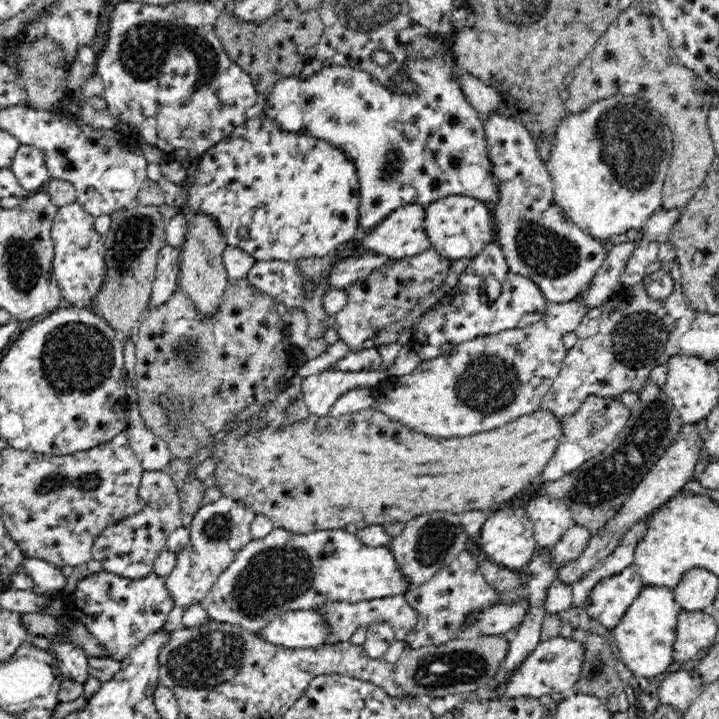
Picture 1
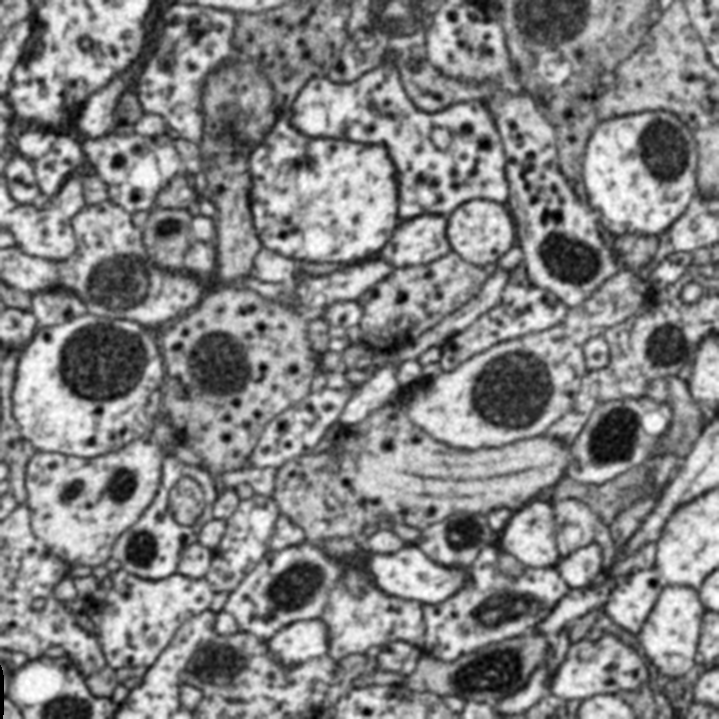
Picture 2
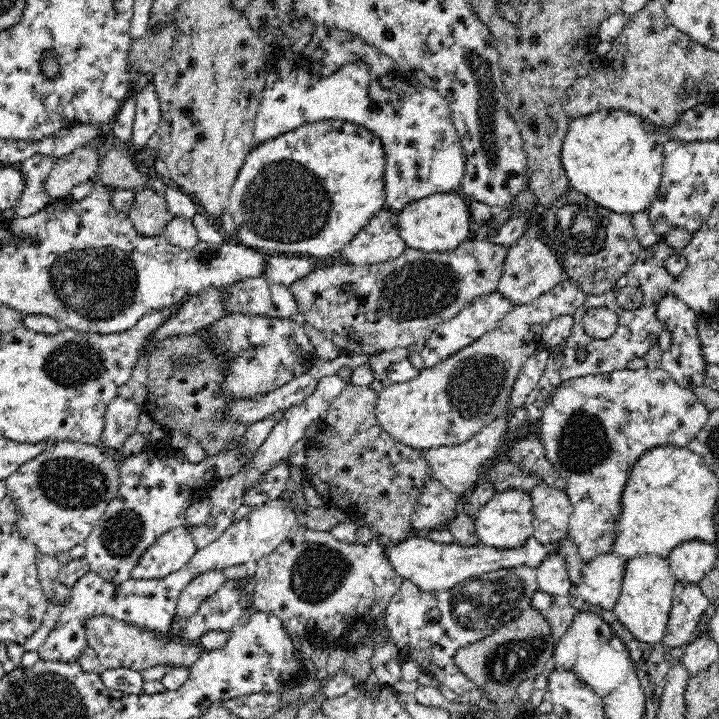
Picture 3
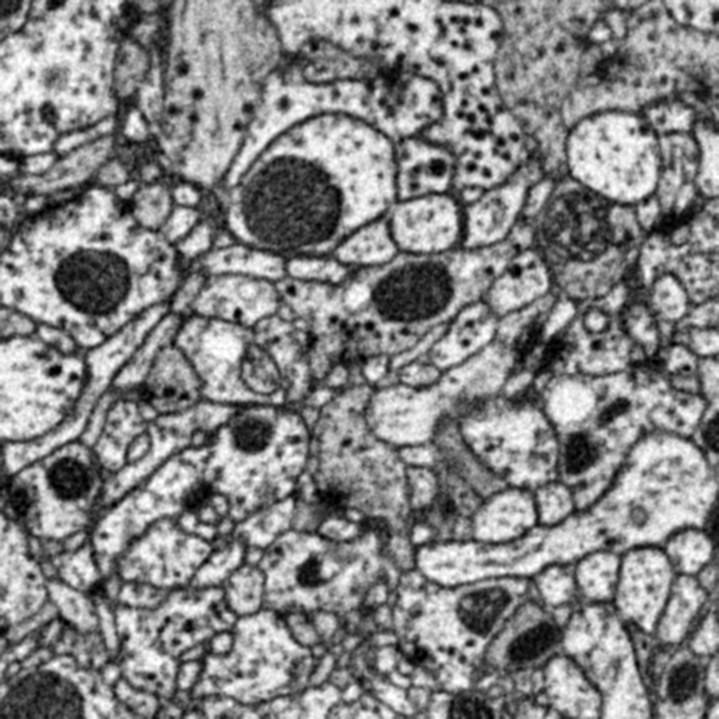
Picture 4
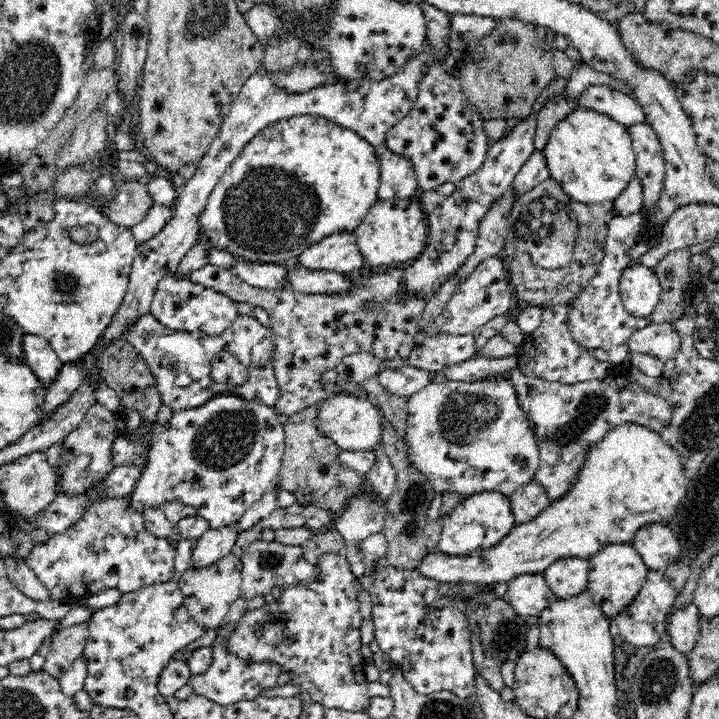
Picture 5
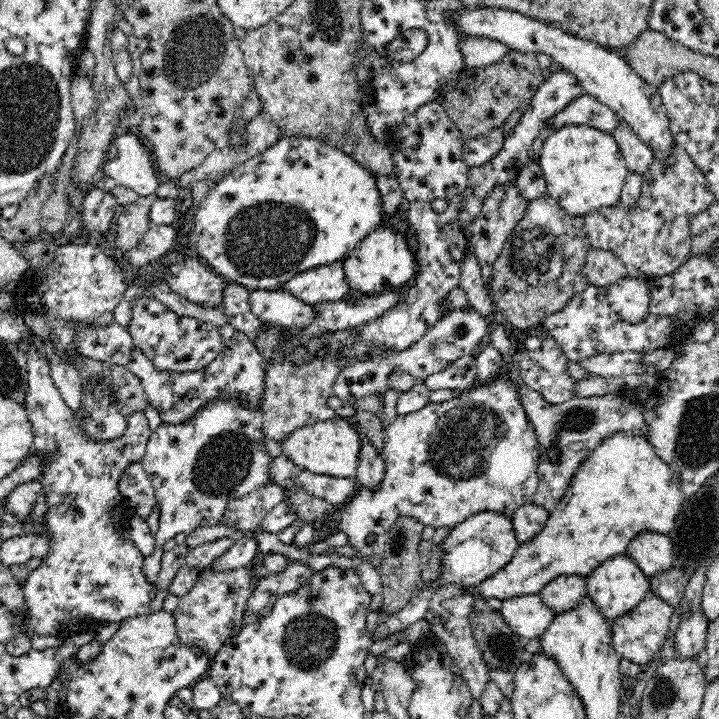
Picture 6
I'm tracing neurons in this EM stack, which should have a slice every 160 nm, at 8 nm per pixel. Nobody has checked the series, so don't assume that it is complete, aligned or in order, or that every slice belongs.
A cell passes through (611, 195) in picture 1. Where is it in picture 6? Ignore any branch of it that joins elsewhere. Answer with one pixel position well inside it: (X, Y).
(584, 170)

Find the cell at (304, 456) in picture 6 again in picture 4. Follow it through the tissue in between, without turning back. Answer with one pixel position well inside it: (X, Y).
(406, 416)

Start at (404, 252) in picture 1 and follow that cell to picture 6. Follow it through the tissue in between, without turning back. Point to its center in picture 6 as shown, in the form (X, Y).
(329, 283)

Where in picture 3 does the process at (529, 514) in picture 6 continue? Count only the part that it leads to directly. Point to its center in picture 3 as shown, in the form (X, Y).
(552, 509)

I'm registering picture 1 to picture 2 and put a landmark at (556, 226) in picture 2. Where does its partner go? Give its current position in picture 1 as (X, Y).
(527, 219)

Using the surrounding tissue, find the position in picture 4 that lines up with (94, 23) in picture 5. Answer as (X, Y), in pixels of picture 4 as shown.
(121, 17)

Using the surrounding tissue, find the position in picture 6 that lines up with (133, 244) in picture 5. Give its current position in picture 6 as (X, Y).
(126, 274)

